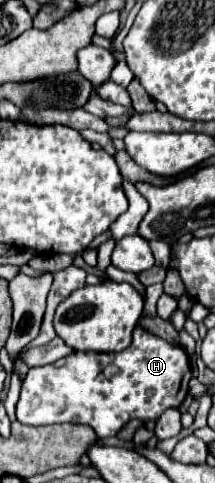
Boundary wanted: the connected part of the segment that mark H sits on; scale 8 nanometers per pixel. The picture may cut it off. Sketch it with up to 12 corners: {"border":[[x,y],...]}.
{"border":[[136,327],[120,353],[72,353],[22,381],[24,425],[98,439],[180,407],[180,345]]}

